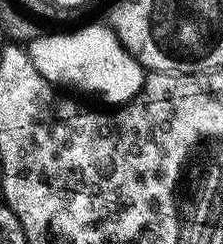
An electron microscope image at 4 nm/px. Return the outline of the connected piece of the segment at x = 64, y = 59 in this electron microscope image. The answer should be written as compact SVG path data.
M107 25L80 27L65 35L41 33L27 44L26 50L30 61L34 61L34 69L38 69L46 81L64 89L77 87L80 91L93 91L112 105L128 103L140 90L146 74L145 68L117 41L116 34Z

